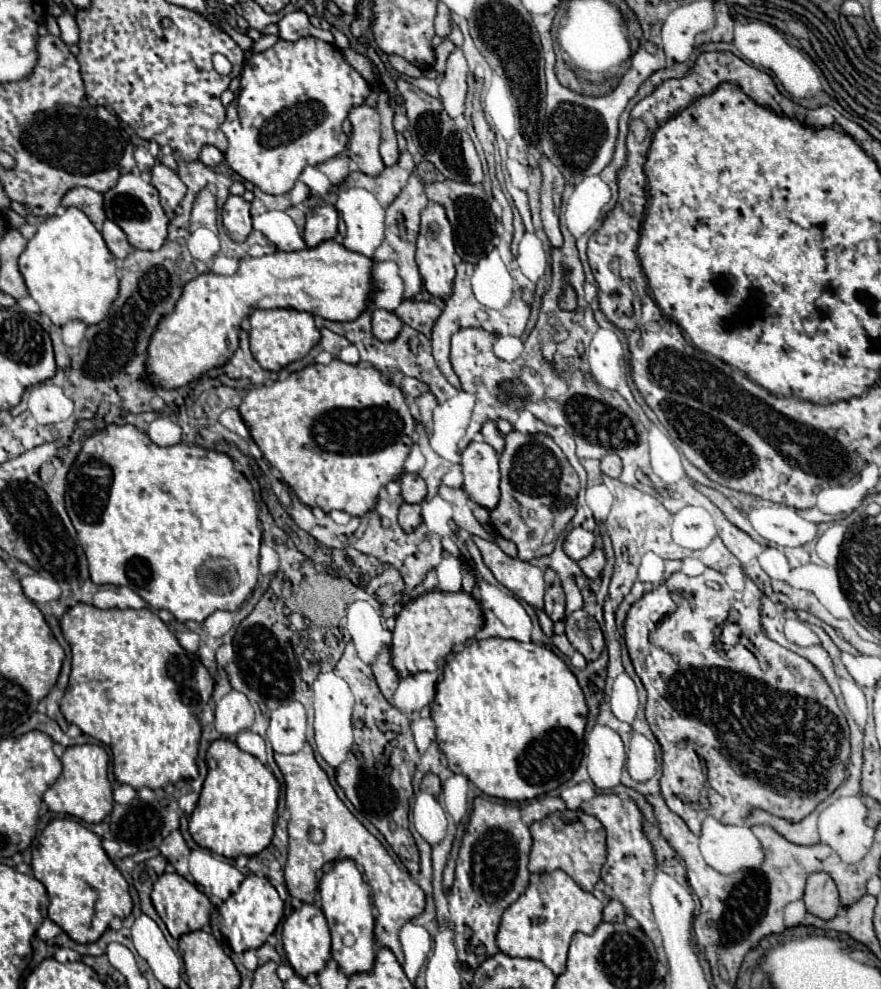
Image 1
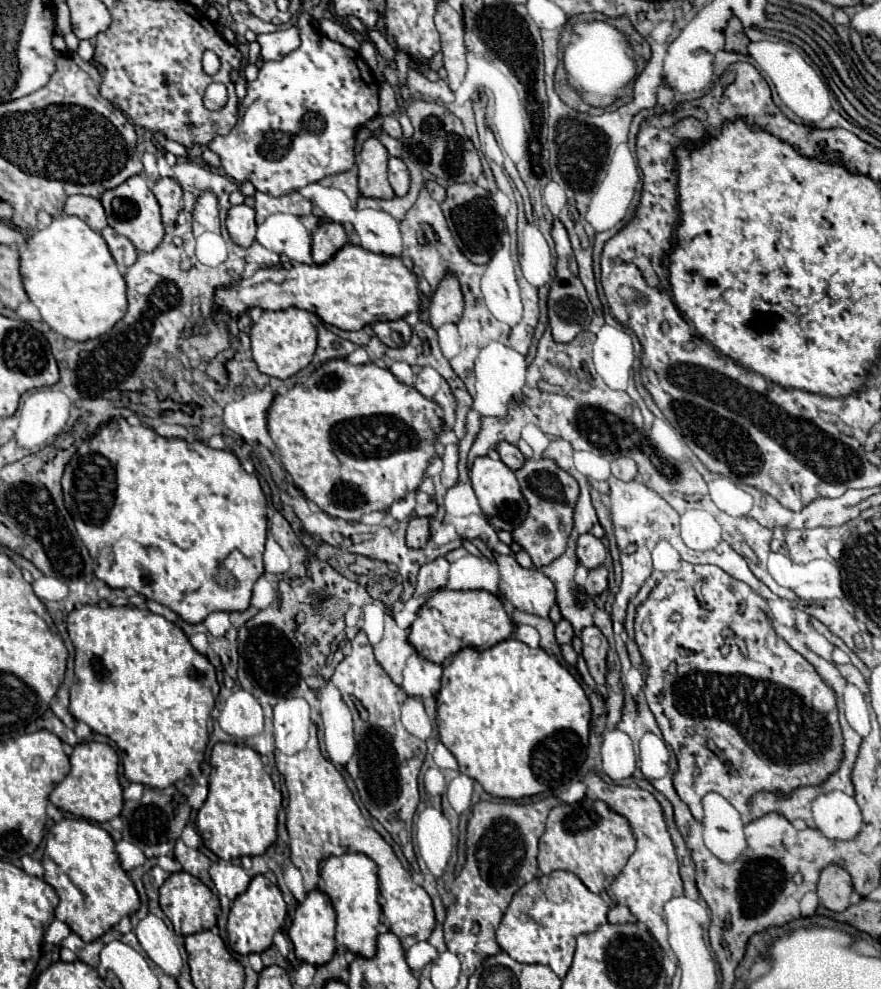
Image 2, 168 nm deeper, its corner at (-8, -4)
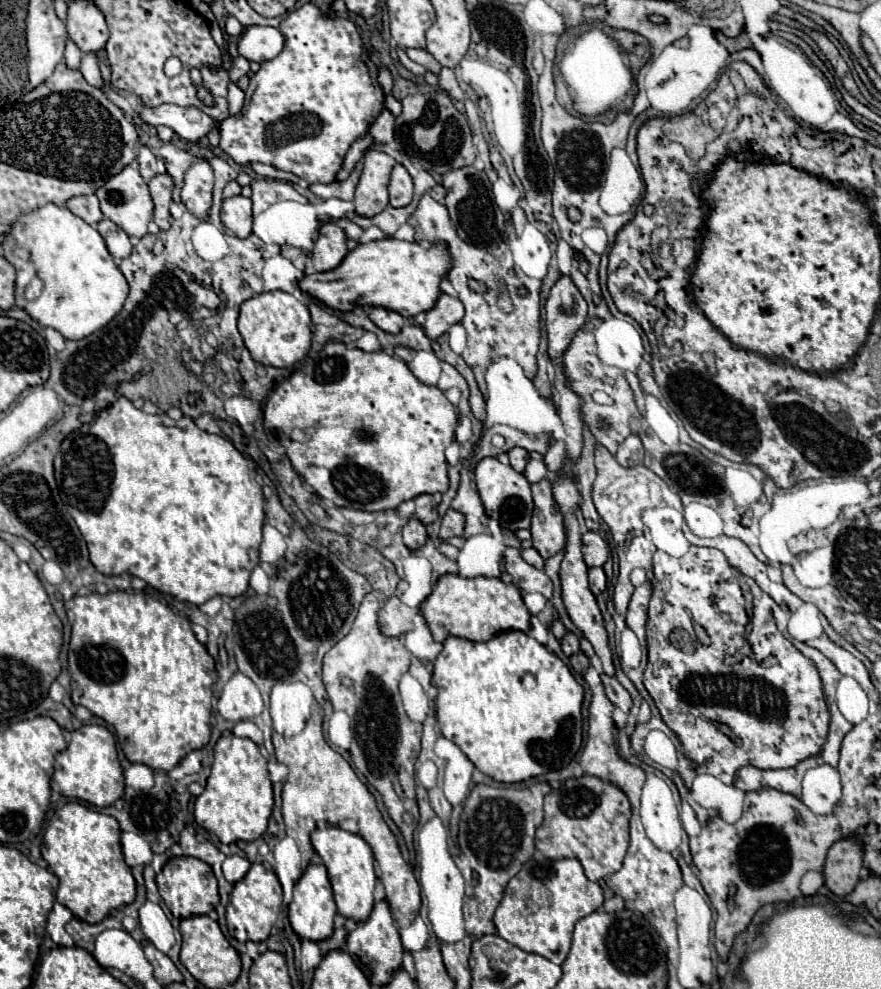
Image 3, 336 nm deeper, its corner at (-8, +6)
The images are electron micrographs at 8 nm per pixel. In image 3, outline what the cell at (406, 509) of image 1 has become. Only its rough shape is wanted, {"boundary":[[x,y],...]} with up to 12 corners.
{"boundary":[[411,518],[403,528],[403,544],[417,550],[427,542],[427,530]]}

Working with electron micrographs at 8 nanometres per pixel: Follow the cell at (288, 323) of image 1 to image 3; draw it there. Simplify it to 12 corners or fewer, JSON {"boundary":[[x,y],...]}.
{"boundary":[[285,292],[239,310],[239,334],[259,364],[289,368],[311,346],[311,316]]}

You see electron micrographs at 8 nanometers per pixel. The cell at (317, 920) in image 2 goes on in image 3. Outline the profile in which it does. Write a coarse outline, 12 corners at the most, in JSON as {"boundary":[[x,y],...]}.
{"boundary":[[323,864],[293,888],[289,922],[307,940],[333,934],[337,906]]}

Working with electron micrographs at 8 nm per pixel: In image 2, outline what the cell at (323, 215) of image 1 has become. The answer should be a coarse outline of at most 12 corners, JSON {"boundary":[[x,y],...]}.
{"boundary":[[339,222],[313,232],[313,262],[327,262],[347,244]]}

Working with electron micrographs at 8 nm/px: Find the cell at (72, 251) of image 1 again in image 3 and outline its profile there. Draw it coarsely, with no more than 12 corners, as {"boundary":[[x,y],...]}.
{"boundary":[[65,206],[3,238],[15,306],[67,340],[121,312],[129,284]]}

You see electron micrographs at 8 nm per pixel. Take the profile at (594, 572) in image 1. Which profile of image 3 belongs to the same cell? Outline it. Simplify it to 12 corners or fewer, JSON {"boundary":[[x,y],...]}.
{"boundary":[[603,568],[589,570],[589,588],[597,596],[605,590]]}

